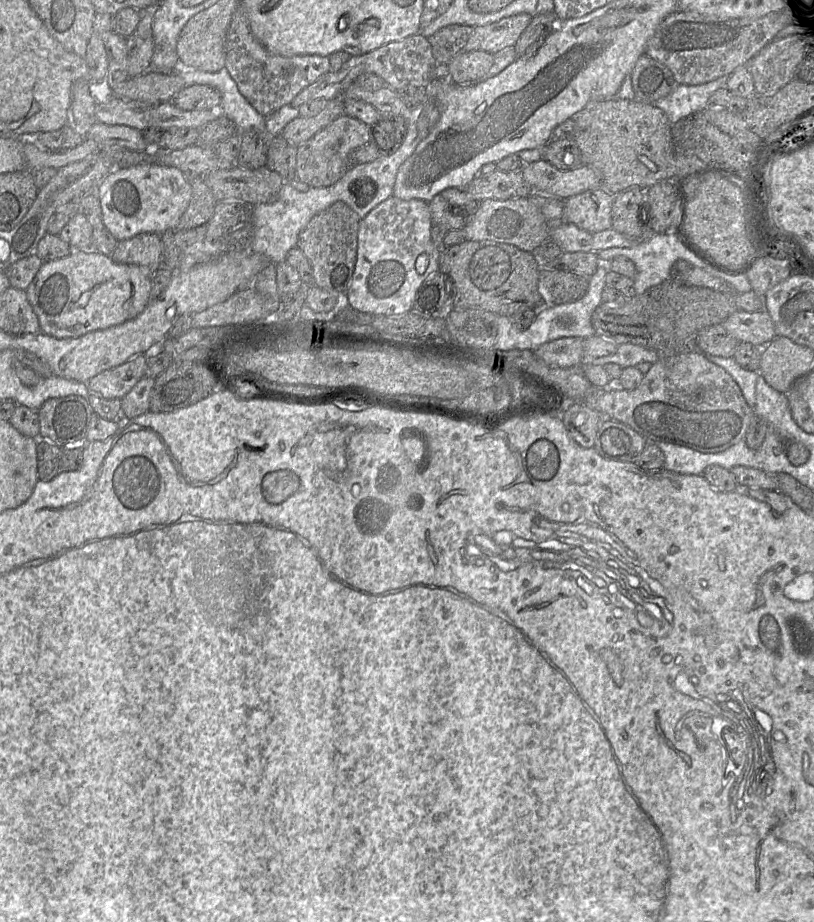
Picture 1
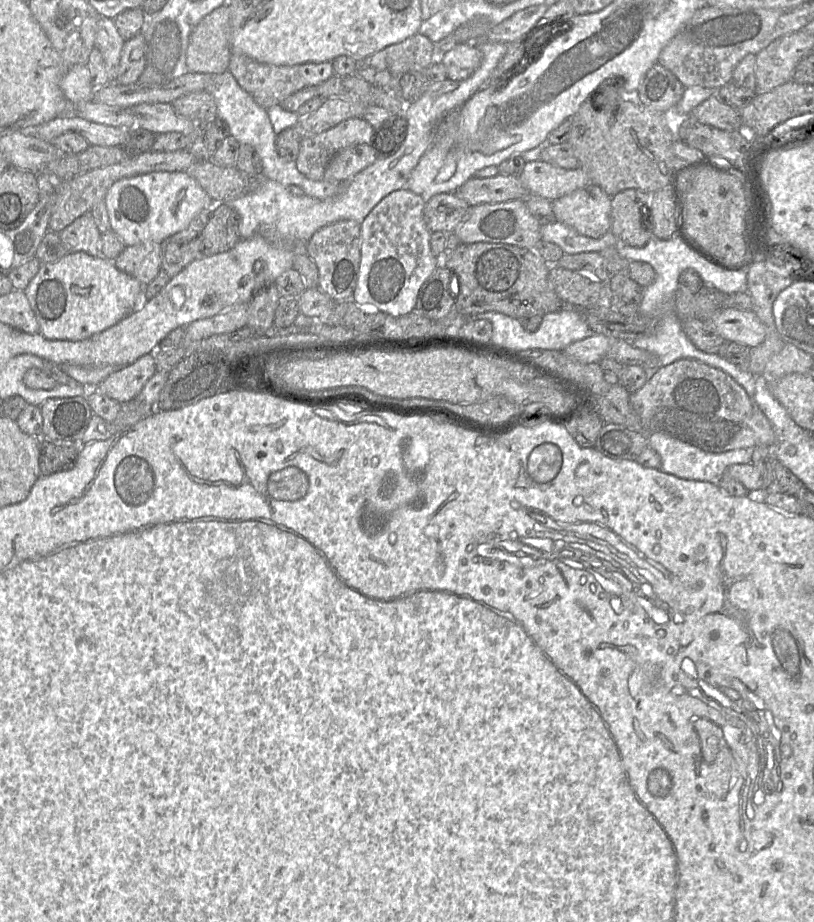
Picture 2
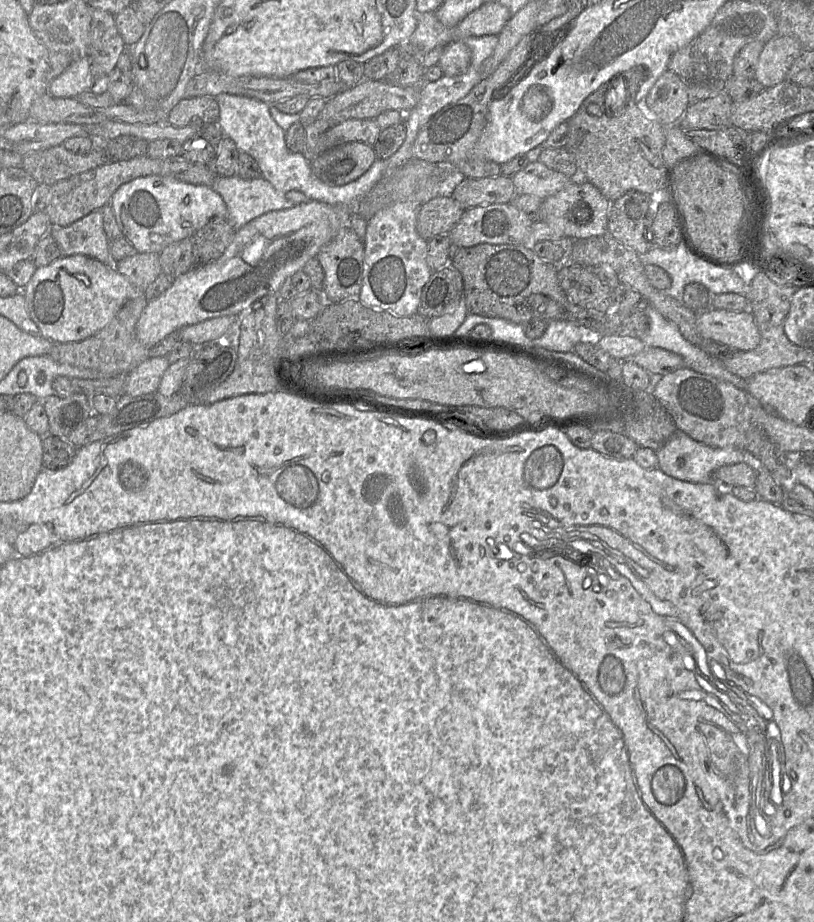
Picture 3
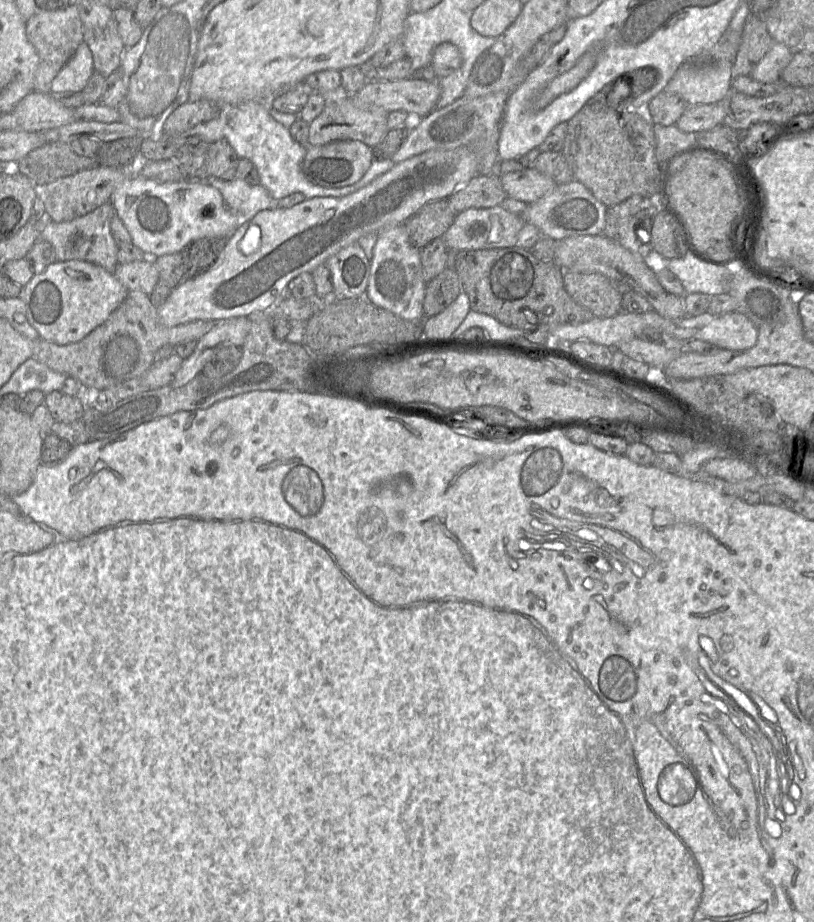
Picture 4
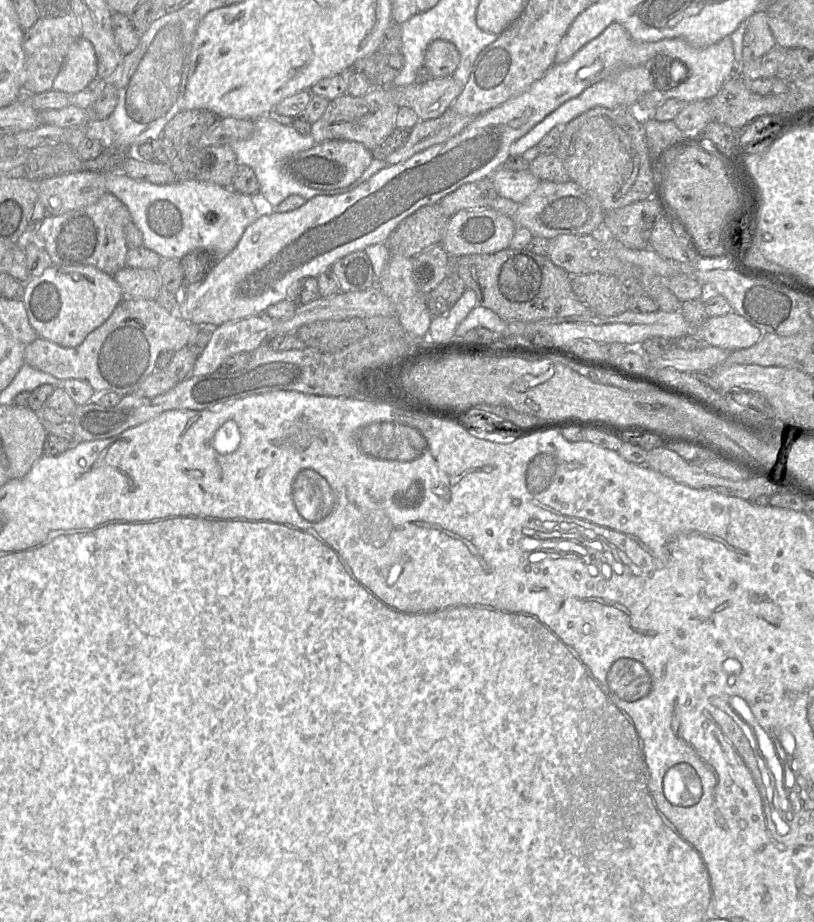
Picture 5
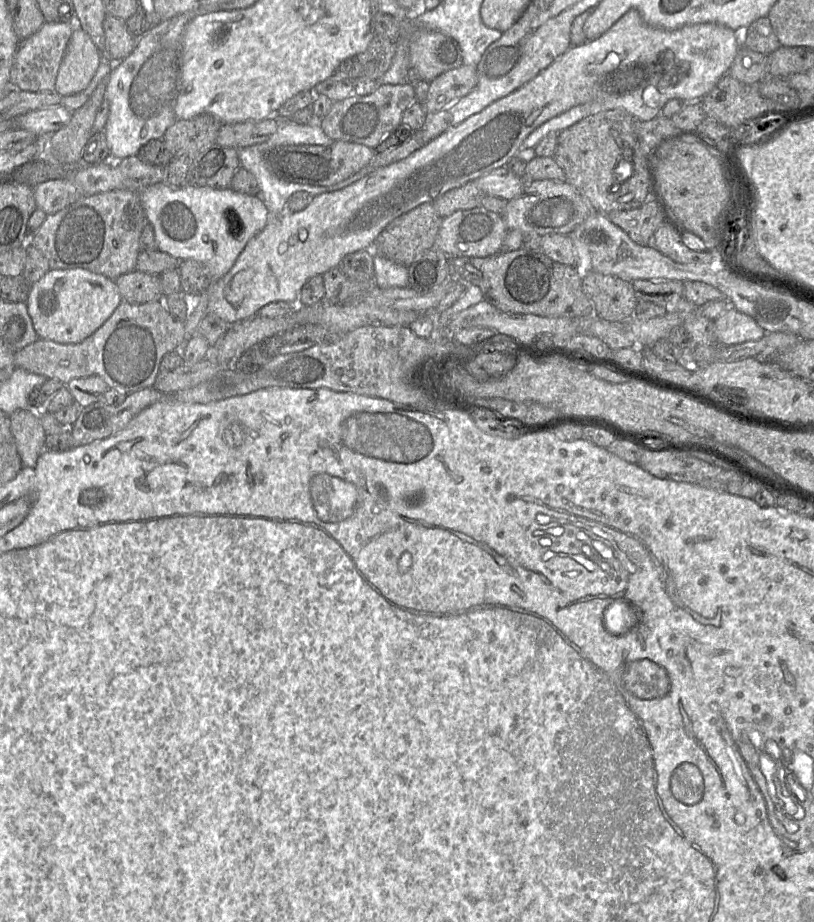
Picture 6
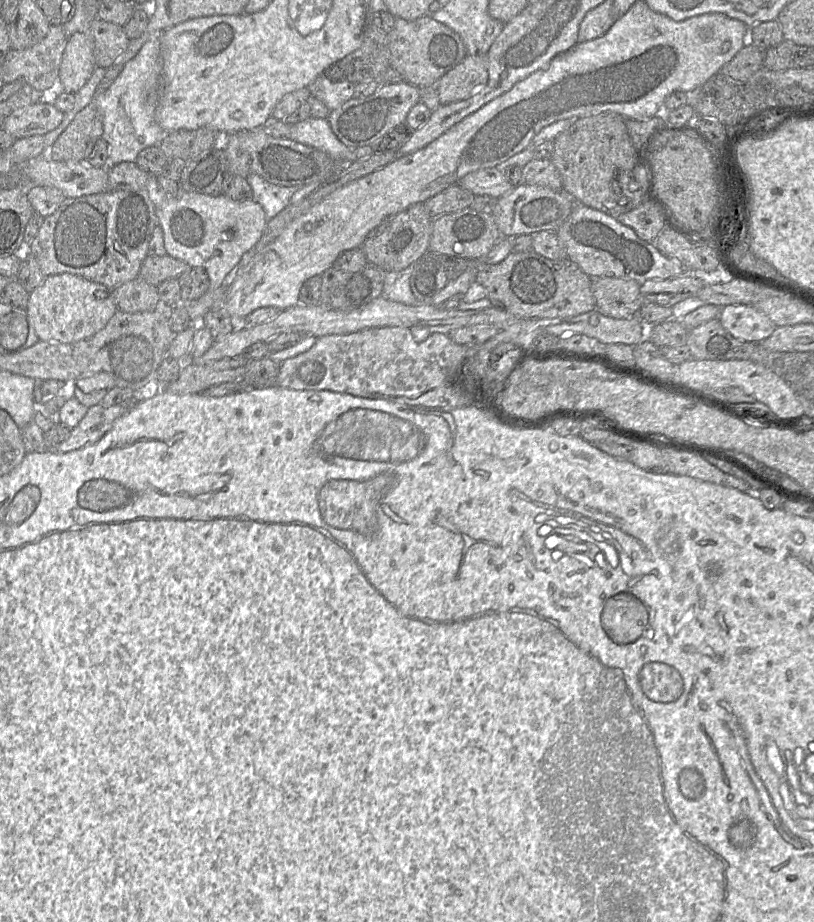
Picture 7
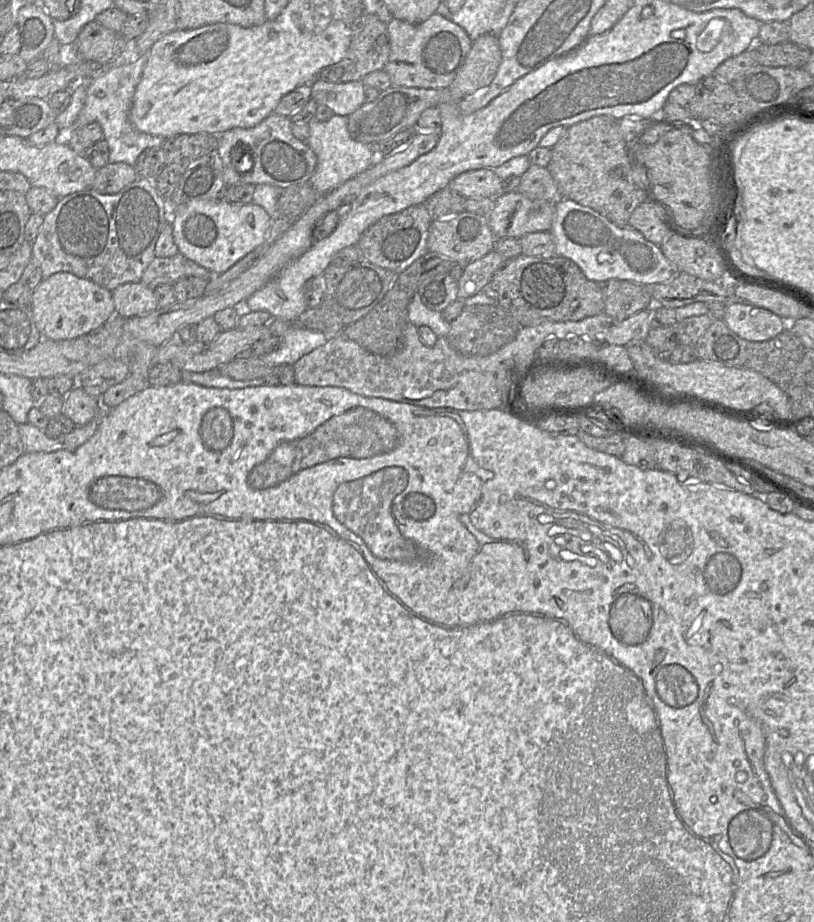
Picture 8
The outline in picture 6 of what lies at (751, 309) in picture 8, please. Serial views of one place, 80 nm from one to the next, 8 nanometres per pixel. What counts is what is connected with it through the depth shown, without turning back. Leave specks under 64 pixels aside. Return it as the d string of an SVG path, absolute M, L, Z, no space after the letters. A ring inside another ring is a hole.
M732 306L714 320L715 336L721 344L734 345L759 340L766 331L747 314Z

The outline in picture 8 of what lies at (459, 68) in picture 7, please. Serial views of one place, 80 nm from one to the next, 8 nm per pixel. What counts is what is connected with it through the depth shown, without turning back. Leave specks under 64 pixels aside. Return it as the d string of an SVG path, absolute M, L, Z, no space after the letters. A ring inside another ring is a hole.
M484 34L473 41L470 51L448 87L455 99L462 99L490 85L501 63L498 35Z

